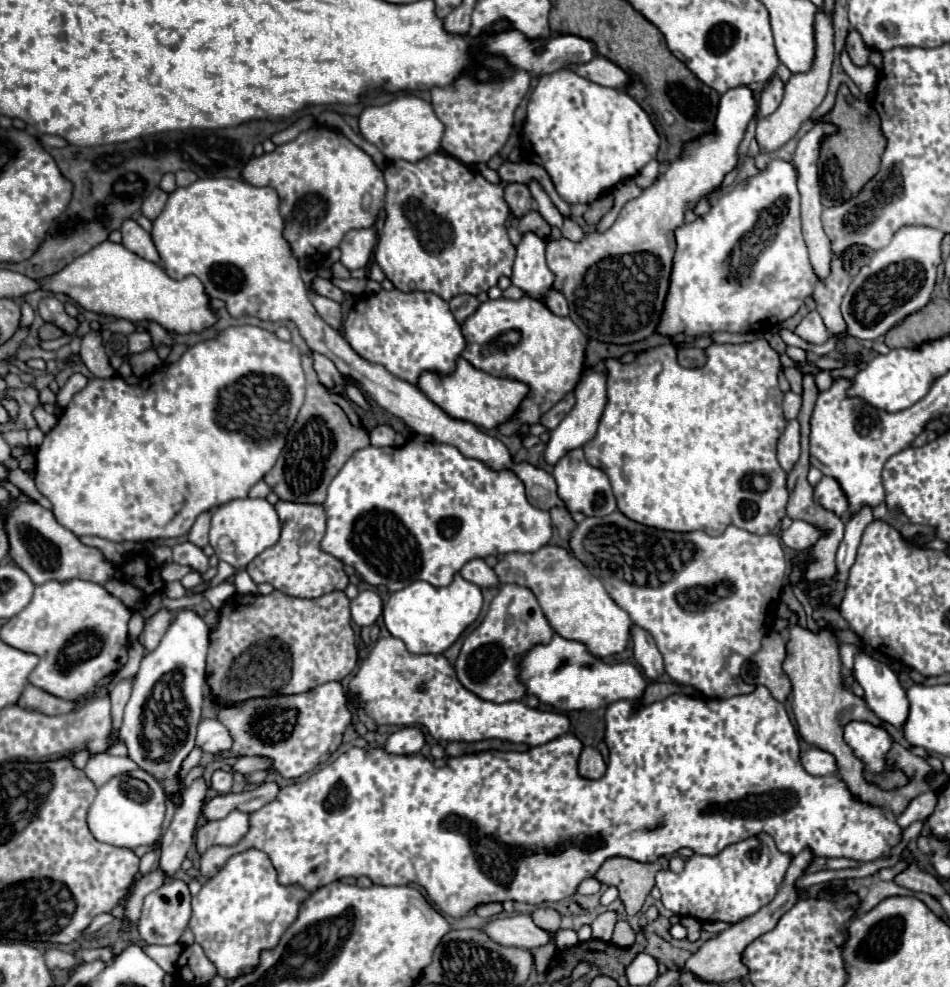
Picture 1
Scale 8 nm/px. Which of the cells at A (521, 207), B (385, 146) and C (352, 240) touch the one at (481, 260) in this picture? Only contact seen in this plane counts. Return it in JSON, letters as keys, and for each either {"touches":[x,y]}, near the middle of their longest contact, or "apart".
{"A":{"touches":[505,200]},"B":{"touches":[416,161]},"C":{"touches":[374,247]}}

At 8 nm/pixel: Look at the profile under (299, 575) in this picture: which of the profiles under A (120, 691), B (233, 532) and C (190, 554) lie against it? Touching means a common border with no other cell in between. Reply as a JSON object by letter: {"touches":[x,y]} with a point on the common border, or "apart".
{"A":"apart","B":{"touches":[272,545]},"C":"apart"}

